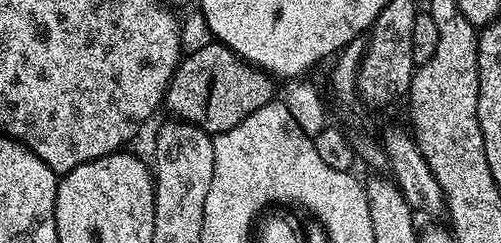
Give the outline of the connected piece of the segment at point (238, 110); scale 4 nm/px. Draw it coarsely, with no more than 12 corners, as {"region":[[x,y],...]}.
{"region":[[213,40],[165,106],[212,136],[276,97],[276,79]]}

